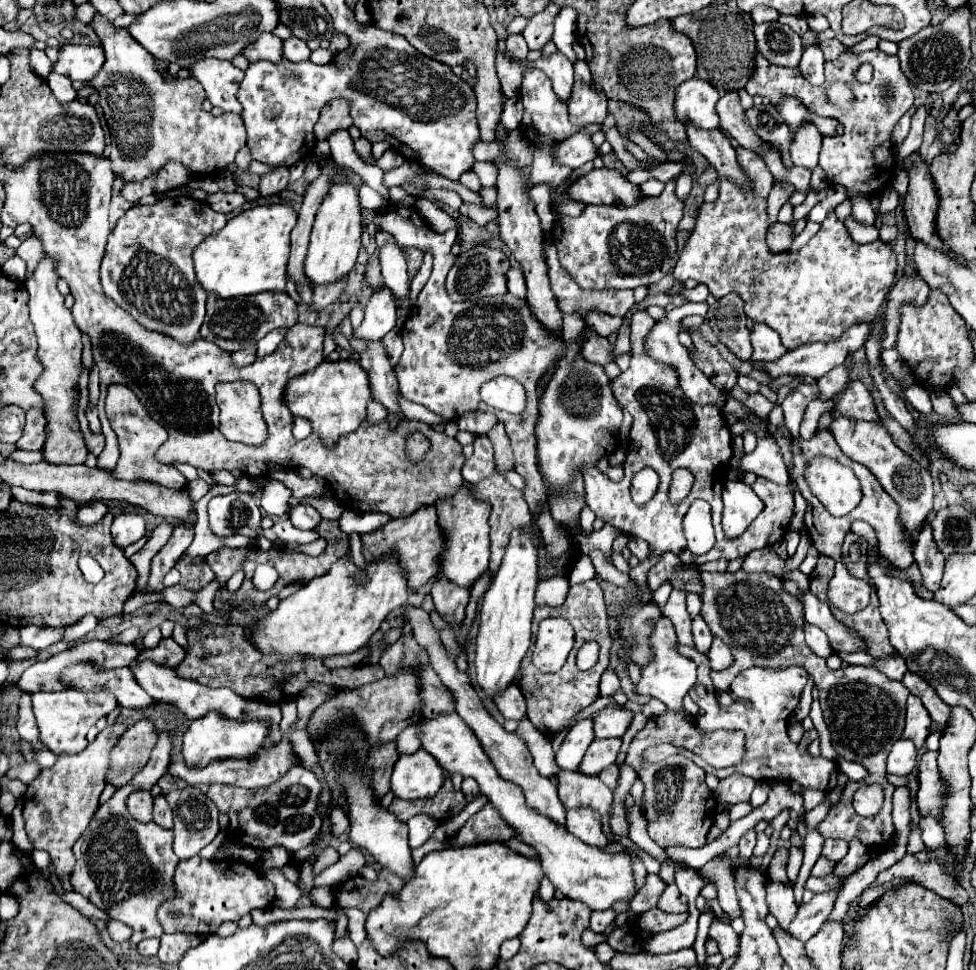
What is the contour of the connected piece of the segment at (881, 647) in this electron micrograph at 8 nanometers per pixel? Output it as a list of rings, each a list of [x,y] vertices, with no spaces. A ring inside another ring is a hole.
[[[873,595],[873,603],[863,613],[849,615],[849,617],[837,617],[837,619],[843,621],[847,627],[855,629],[865,639],[865,643],[869,645],[869,651],[867,651],[869,655],[885,657],[885,655],[895,653],[895,649],[889,643],[887,629],[885,629],[885,623],[881,621],[878,605],[875,602],[875,595]]]

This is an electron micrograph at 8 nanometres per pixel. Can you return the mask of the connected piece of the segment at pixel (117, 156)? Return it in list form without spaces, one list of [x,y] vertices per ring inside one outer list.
[[[101,13],[93,17],[91,27],[105,49],[105,65],[91,85],[99,91],[99,105],[105,111],[113,145],[117,147],[111,151],[115,175],[123,177],[123,181],[141,181],[171,159],[183,163],[195,175],[213,175],[233,163],[247,139],[239,115],[223,113],[213,117],[201,111],[205,99],[201,85],[193,77],[171,79],[157,73],[153,57],[129,37],[125,27],[113,27]]]

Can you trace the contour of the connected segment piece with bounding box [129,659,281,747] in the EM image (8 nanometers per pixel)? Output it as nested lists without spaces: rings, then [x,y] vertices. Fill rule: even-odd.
[[[131,661],[129,669],[133,669],[133,675],[137,677],[137,683],[157,701],[167,701],[177,705],[183,713],[187,713],[191,719],[199,719],[203,717],[209,709],[219,711],[221,715],[229,717],[229,719],[241,719],[241,721],[249,721],[249,719],[271,719],[273,721],[273,729],[269,733],[269,739],[265,741],[269,747],[273,747],[275,743],[281,741],[281,729],[279,729],[279,721],[281,721],[281,709],[275,703],[269,701],[255,701],[255,699],[243,699],[237,697],[231,689],[209,689],[205,685],[199,685],[195,681],[187,681],[175,675],[175,671],[165,669],[161,665],[153,665],[153,661]]]

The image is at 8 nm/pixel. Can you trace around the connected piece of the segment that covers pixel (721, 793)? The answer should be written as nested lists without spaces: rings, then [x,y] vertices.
[[[731,775],[721,779],[714,793],[717,801],[735,804],[749,802],[750,795],[756,785],[756,781],[744,775]]]

